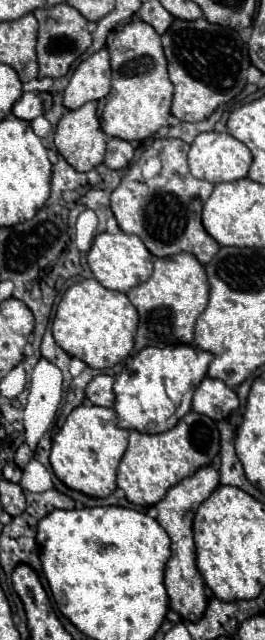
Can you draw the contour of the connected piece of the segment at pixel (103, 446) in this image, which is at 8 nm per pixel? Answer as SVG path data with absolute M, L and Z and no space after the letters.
M82 404L70 412L64 426L54 436L50 464L68 488L94 498L106 498L116 490L116 470L126 452L128 434L128 430L118 426L118 414L114 408Z

